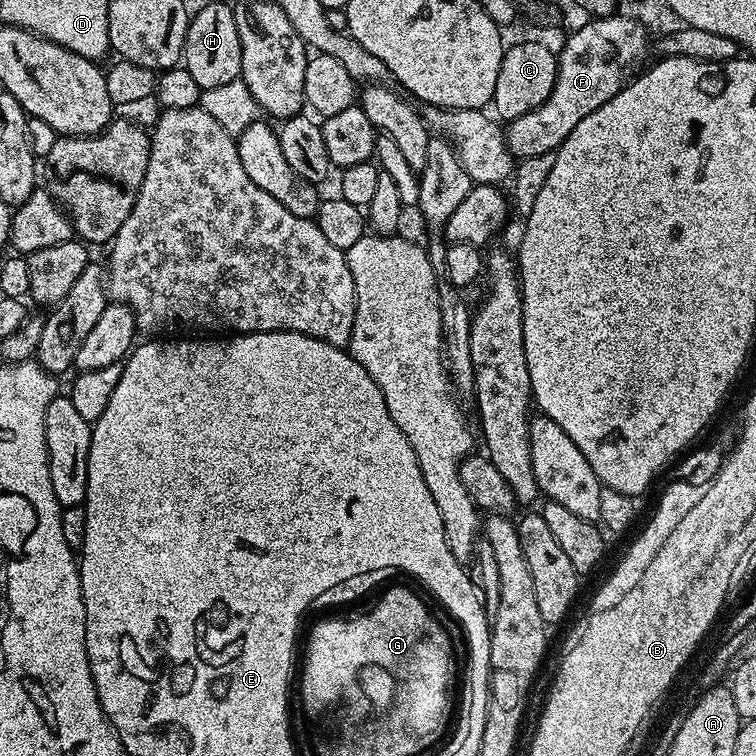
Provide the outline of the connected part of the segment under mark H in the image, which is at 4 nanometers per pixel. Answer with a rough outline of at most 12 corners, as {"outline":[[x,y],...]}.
{"outline":[[231,3],[188,21],[182,64],[201,90],[240,79]]}

